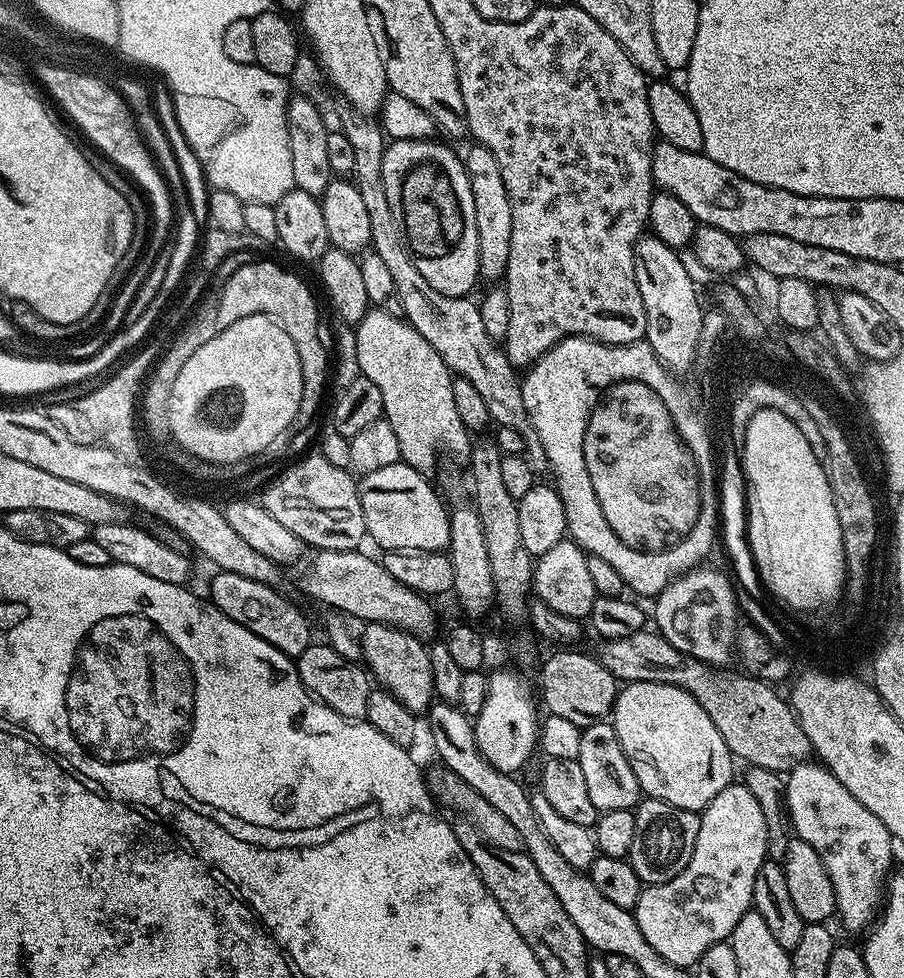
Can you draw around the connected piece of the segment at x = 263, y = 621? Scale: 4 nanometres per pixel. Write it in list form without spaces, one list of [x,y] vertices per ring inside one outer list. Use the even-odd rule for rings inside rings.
[[[217,571],[215,575],[207,595],[210,597],[210,603],[222,610],[226,618],[234,618],[234,622],[246,626],[250,634],[258,634],[258,638],[270,642],[270,646],[293,658],[300,656],[302,650],[306,650],[306,646],[313,643],[314,636],[307,618],[300,613],[298,605],[291,604],[283,596],[283,591],[266,586],[262,582],[254,582],[254,578],[242,578],[242,574]]]

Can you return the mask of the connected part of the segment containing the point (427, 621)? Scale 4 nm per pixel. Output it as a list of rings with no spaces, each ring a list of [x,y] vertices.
[[[316,550],[311,553],[308,565],[300,572],[300,588],[308,596],[313,596],[320,604],[329,604],[330,609],[345,617],[360,620],[370,624],[389,624],[409,632],[411,636],[428,638],[436,628],[436,612],[431,608],[429,599],[398,582],[398,578],[386,574],[383,563],[372,556],[367,556],[364,550],[343,552],[342,550]]]

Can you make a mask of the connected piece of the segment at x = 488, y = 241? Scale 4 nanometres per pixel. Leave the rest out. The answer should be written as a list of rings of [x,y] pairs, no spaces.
[[[473,143],[471,147],[468,153],[463,153],[462,159],[468,172],[470,194],[474,194],[474,226],[478,226],[478,270],[485,281],[487,279],[499,281],[510,262],[510,233],[514,231],[510,194],[506,194],[506,182],[502,182],[502,170],[498,170],[494,154],[490,154],[490,150],[481,144]]]

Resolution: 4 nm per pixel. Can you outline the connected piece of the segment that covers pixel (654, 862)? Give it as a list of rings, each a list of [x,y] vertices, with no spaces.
[[[651,798],[641,799],[634,811],[634,846],[630,846],[630,854],[626,858],[628,863],[634,866],[634,874],[638,874],[641,885],[670,882],[686,870],[694,854],[694,842],[698,842],[699,815]]]

